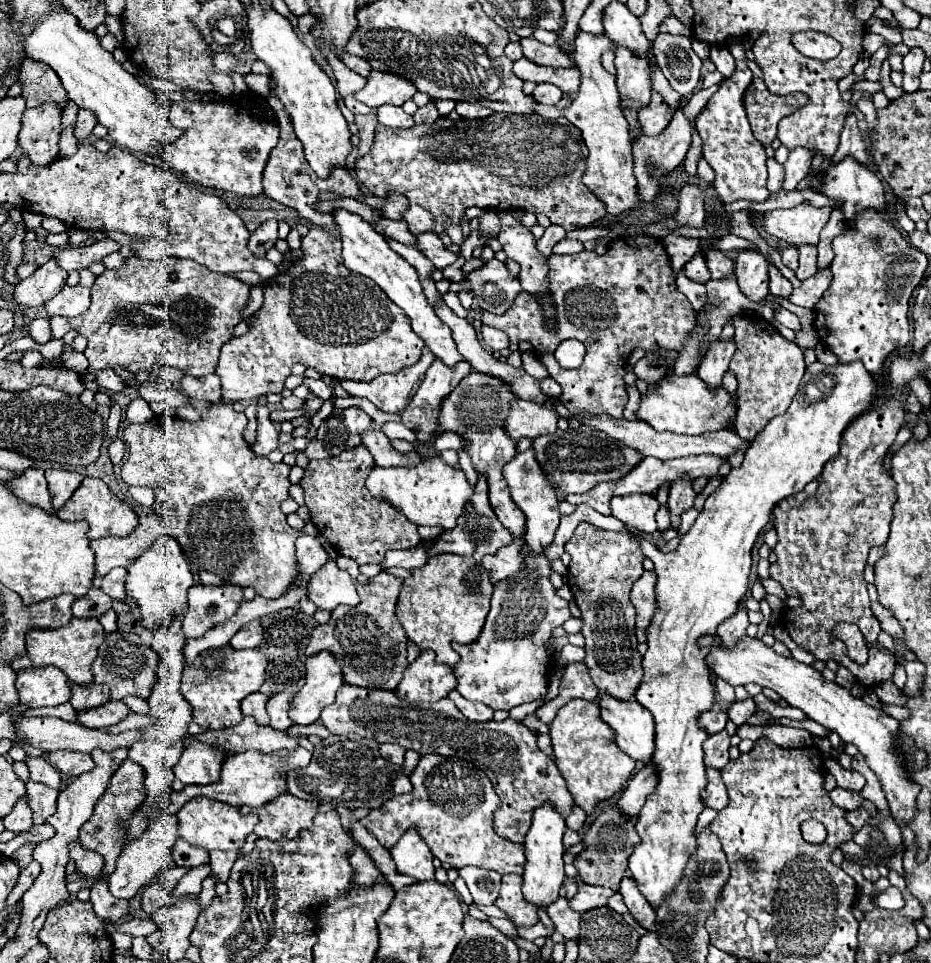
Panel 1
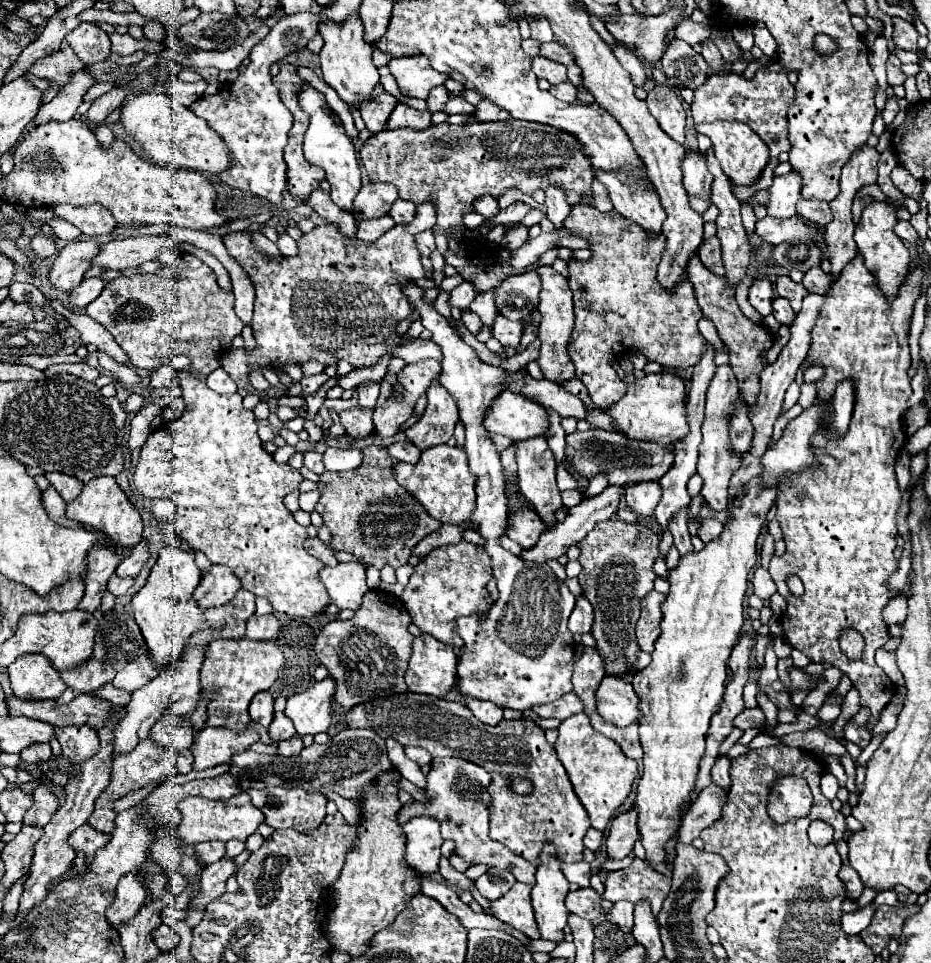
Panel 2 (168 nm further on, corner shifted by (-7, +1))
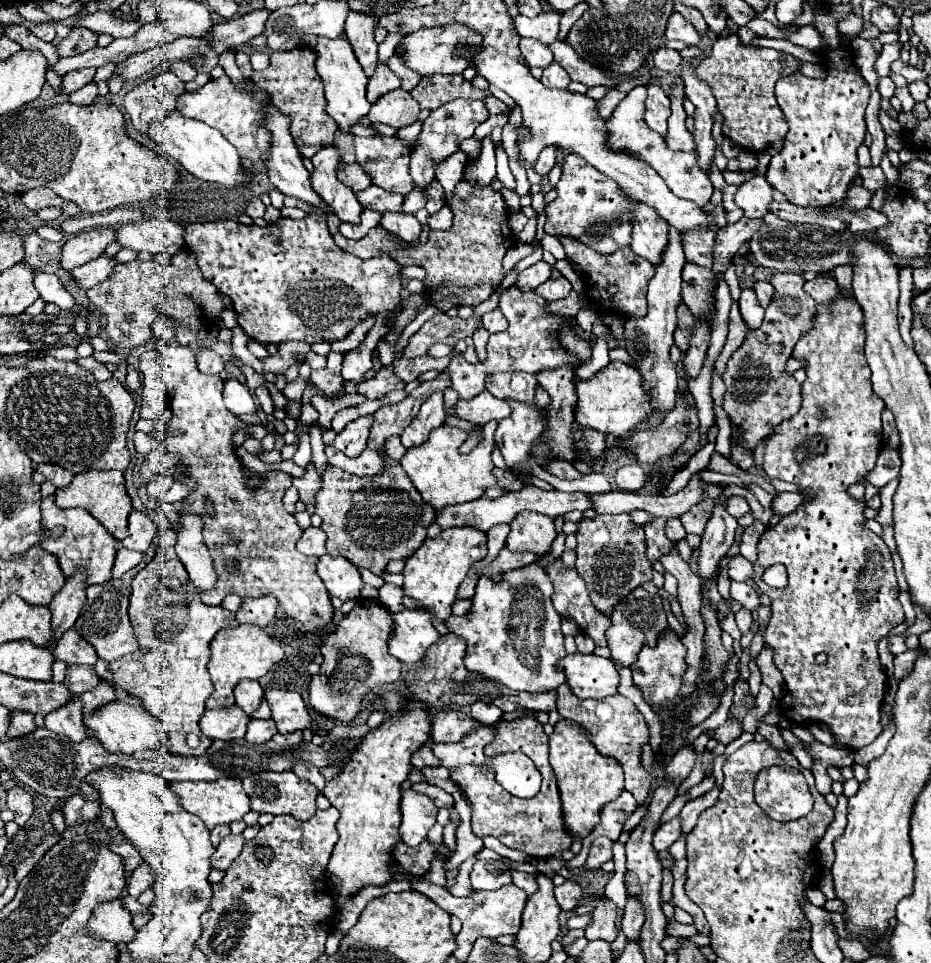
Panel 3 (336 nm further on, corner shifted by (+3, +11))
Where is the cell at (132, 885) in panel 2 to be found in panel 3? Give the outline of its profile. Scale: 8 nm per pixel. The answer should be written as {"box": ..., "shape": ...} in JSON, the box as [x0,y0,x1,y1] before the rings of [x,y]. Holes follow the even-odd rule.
{"box":[89,898,135,944],"shape":[[[115,898],[111,902],[101,902],[99,906],[95,906],[89,920],[89,932],[95,938],[105,938],[115,944],[131,942],[135,936],[135,928],[131,926],[131,912],[123,906],[123,898]]]}

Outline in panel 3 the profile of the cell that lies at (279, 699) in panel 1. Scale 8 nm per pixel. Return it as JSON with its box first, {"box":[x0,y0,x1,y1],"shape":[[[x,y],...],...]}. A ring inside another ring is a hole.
{"box":[245,718,277,744],"shape":[[[251,718],[251,720],[249,720],[249,726],[247,726],[245,740],[255,742],[255,744],[263,744],[263,742],[267,742],[275,732],[277,732],[277,730],[275,730],[275,724],[271,722],[271,718],[265,718],[265,720]]]}

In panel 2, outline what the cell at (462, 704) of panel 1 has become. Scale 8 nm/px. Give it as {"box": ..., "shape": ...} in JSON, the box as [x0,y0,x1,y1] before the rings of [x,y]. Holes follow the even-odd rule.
{"box":[465,696,503,726],"shape":[[[465,696],[469,702],[471,712],[475,718],[479,718],[487,726],[497,726],[503,720],[503,708],[493,704],[493,702],[483,702],[483,700],[473,700],[471,696]]]}

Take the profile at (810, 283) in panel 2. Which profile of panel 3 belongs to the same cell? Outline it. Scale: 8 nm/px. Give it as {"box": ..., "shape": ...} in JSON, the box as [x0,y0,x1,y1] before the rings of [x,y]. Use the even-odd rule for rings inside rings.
{"box":[803,274,839,304],"shape":[[[819,274],[813,280],[807,280],[803,288],[809,296],[815,298],[817,304],[829,304],[839,294],[837,280],[831,278],[831,276],[825,276],[825,274]]]}

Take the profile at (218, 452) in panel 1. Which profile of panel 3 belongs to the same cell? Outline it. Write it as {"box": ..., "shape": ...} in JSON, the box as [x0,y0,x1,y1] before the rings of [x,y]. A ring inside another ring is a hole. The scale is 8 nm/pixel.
{"box":[139,340,333,632],"shape":[[[157,340],[159,364],[163,370],[163,382],[167,386],[167,400],[172,419],[167,432],[151,432],[149,436],[161,440],[167,456],[145,456],[139,476],[147,484],[161,474],[169,474],[175,482],[191,478],[195,486],[183,500],[183,508],[203,518],[203,539],[215,562],[219,582],[213,590],[201,594],[201,600],[211,606],[219,606],[227,594],[265,596],[275,594],[281,608],[291,612],[291,618],[305,624],[309,632],[315,632],[329,624],[333,618],[333,606],[329,602],[323,580],[315,574],[317,558],[309,558],[295,550],[301,538],[301,528],[293,514],[283,504],[283,492],[291,486],[291,476],[281,470],[259,474],[259,484],[251,486],[251,470],[241,462],[235,444],[235,432],[243,430],[251,438],[251,424],[239,420],[223,404],[223,380],[219,376],[205,376],[197,370],[195,354],[189,348],[179,346],[175,340]],[[175,460],[173,464],[163,464]],[[207,502],[211,502],[215,514],[209,516]]]}

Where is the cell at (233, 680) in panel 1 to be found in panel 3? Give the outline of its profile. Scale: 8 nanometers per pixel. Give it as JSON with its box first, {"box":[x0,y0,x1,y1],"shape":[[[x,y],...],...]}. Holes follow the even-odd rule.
{"box":[205,624,283,710],"shape":[[[243,624],[237,628],[219,630],[217,636],[211,640],[211,660],[209,660],[209,674],[211,674],[211,682],[213,682],[215,690],[209,696],[209,700],[205,702],[205,708],[207,710],[221,710],[221,708],[235,706],[233,688],[239,684],[239,680],[243,680],[243,678],[259,680],[281,658],[283,658],[281,646],[275,644],[263,628]]]}

